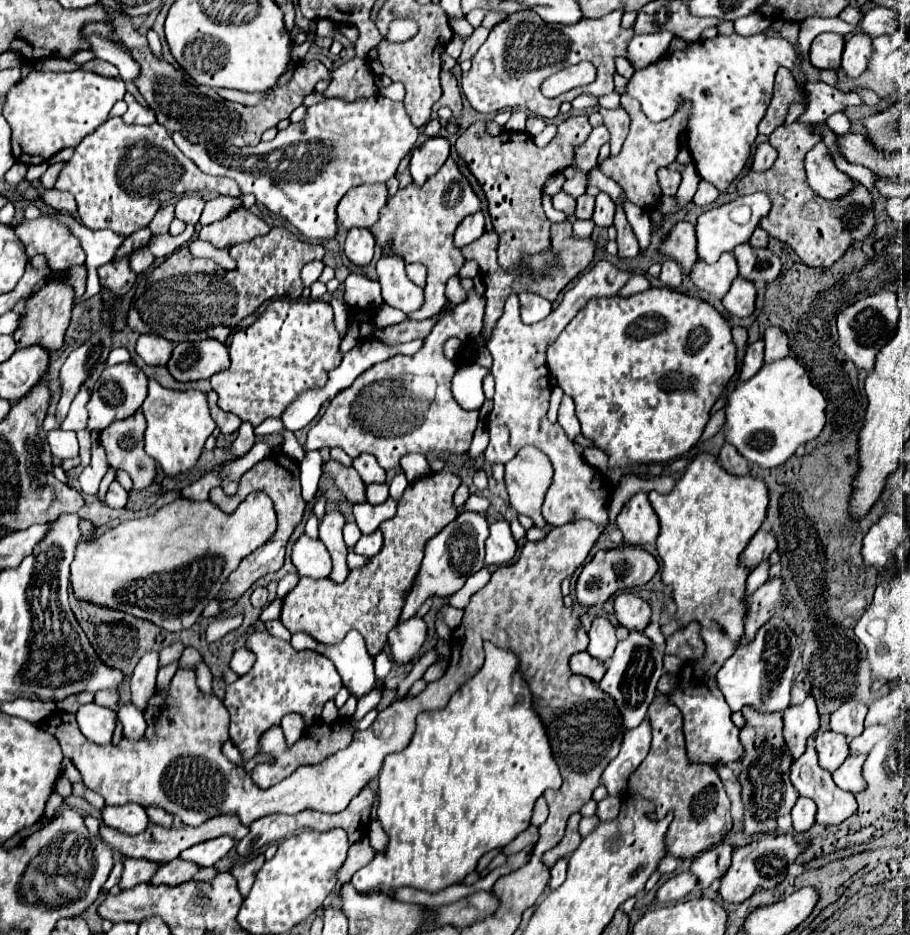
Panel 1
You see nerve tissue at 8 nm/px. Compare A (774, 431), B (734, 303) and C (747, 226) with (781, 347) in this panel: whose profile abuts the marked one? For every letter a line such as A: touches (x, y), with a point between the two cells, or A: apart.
A: touches (776, 360)
B: apart
C: apart

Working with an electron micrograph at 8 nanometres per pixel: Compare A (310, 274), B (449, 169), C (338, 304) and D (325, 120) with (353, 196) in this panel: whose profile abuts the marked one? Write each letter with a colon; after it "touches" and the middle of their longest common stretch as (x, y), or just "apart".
A: apart
B: touches (379, 213)
C: apart
D: touches (348, 191)

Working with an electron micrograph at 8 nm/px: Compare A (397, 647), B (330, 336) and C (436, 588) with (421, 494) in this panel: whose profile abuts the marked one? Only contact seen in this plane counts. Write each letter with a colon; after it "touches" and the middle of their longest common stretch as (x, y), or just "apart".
A: touches (391, 630)
B: apart
C: touches (421, 560)

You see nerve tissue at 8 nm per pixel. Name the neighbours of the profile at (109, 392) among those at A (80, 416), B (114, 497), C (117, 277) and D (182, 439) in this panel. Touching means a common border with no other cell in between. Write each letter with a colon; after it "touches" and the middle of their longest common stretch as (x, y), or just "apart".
A: touches (87, 411)
B: apart
C: apart
D: touches (146, 395)

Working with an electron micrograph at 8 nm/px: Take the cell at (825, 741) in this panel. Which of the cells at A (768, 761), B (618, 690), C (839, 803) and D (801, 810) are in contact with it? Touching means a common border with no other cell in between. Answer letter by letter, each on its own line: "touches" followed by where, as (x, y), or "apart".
A: apart
B: apart
C: touches (819, 764)
D: apart

